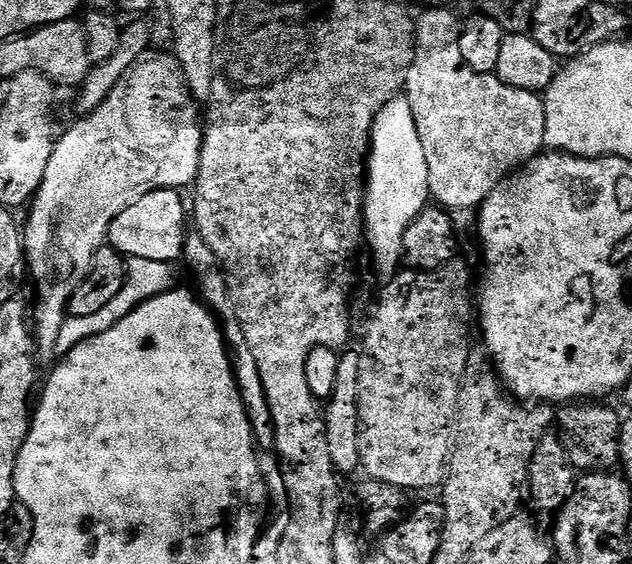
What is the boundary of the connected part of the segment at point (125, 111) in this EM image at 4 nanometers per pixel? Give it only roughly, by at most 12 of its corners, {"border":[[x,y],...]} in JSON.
{"border":[[145,56],[52,147],[23,223],[53,357],[110,224],[191,187],[202,114]]}

